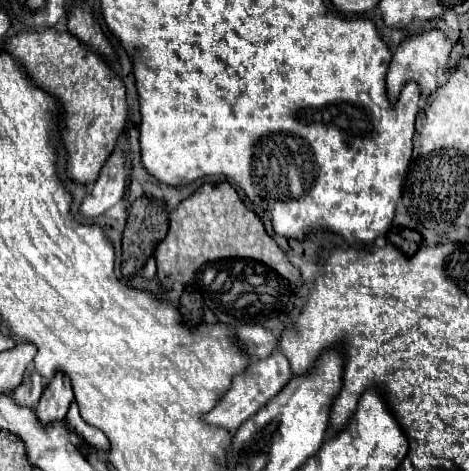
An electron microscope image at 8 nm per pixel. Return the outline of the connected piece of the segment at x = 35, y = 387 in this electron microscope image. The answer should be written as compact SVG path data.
M33 372L33 376L29 380L21 382L21 386L13 392L13 396L15 396L17 404L23 404L23 406L33 410L35 404L39 402L39 396L43 394L43 388L45 388L43 378L37 372Z

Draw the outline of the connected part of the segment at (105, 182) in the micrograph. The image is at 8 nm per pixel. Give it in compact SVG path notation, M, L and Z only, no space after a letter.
M115 148L115 152L105 162L97 182L89 188L87 196L83 198L79 206L79 214L83 218L97 218L103 212L107 212L113 204L123 200L127 174L125 174L125 152L121 148Z

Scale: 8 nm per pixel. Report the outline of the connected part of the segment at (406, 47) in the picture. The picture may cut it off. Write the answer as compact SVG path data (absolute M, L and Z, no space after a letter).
M429 30L421 36L405 38L399 44L399 48L389 64L389 72L387 72L387 96L393 100L393 104L397 102L403 86L409 82L417 82L423 94L435 92L437 90L437 72L447 70L449 54L451 54L451 42L439 30Z

